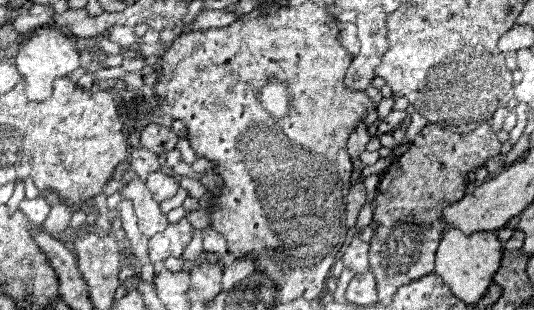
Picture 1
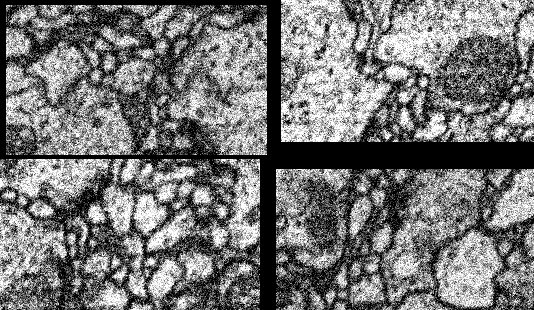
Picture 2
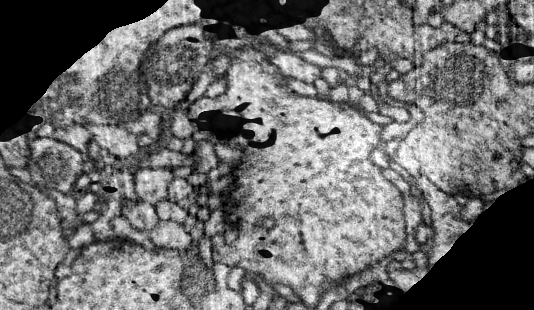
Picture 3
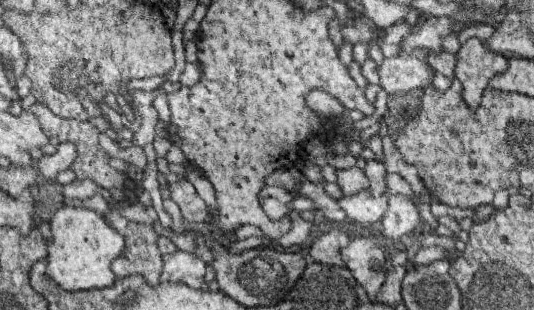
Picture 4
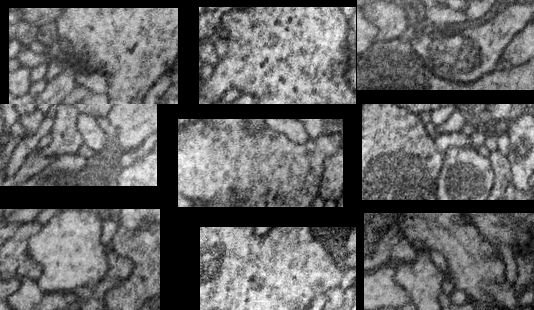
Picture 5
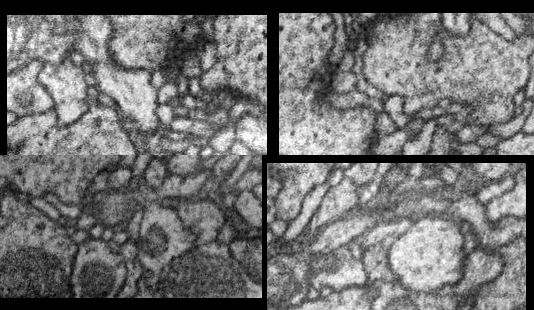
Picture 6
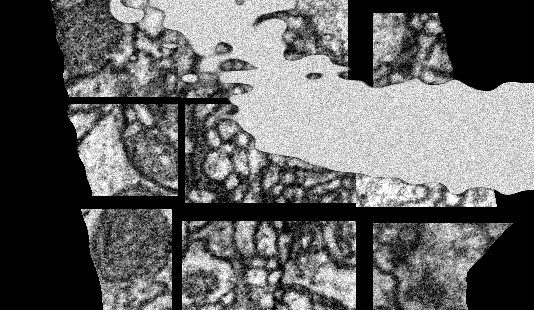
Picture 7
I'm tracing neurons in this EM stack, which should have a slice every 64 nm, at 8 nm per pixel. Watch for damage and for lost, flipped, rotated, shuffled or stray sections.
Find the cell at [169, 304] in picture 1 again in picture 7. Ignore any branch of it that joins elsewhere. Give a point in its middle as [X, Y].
[200, 277]

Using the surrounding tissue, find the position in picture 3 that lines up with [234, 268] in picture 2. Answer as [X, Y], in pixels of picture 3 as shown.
[168, 94]

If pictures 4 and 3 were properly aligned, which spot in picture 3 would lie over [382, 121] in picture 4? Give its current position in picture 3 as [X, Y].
[205, 256]

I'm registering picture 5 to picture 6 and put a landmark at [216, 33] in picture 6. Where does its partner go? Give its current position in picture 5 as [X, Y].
[230, 24]

